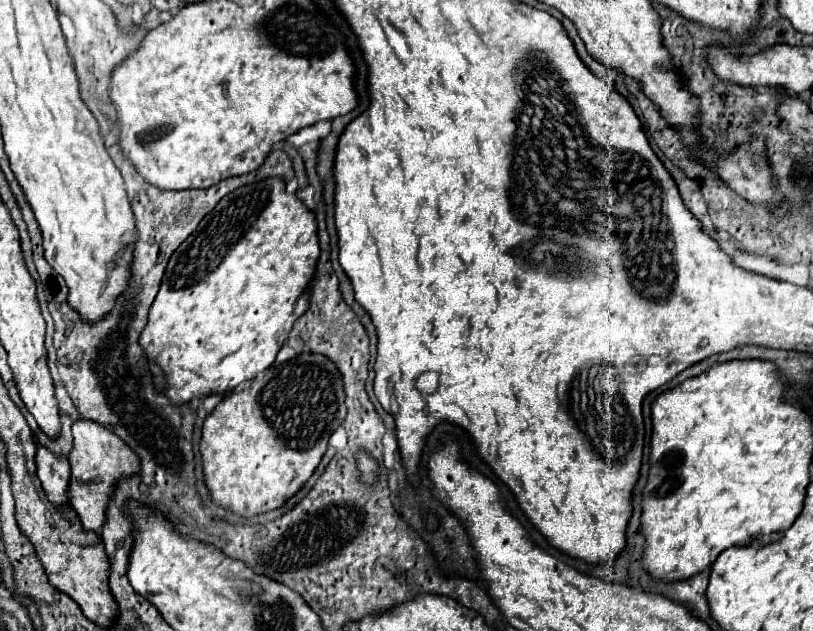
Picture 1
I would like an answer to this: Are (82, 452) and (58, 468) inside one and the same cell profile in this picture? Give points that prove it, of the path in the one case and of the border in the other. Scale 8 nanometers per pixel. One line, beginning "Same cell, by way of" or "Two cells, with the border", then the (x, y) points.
Two cells, with the border (68, 459), (68, 462), (71, 466), (71, 482), (69, 485), (68, 492), (70, 506)

